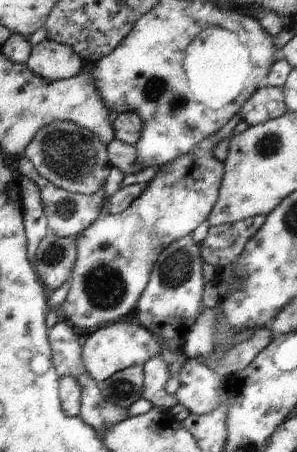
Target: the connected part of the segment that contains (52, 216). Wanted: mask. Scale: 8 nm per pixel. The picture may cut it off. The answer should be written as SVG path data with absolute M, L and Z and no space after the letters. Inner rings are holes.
M20 156L19 176L28 177L38 186L40 190L41 200L44 206L44 215L49 227L49 231L58 237L74 237L80 235L84 229L88 229L96 219L102 208L104 201L104 186L100 187L94 195L82 195L58 189L56 185L50 183L48 179L42 177L36 168L24 157Z

